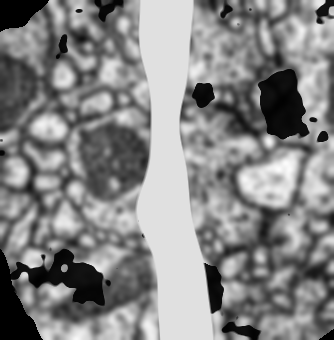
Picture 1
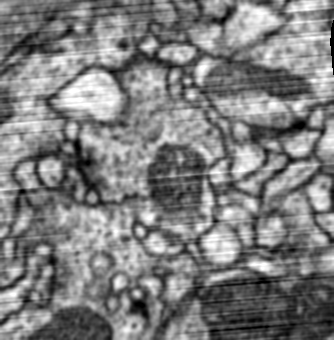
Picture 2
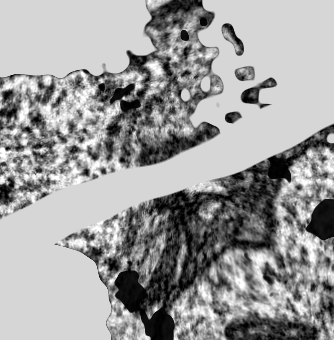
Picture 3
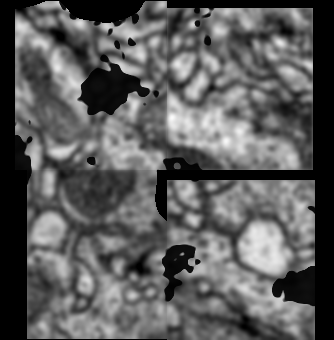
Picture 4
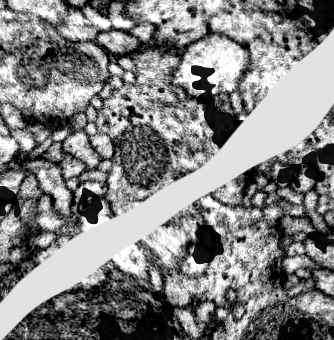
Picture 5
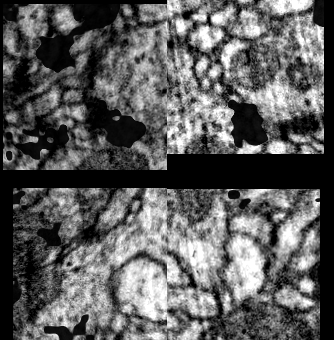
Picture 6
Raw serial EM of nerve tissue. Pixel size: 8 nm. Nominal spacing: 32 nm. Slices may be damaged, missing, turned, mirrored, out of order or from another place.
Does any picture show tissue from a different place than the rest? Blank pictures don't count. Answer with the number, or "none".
3

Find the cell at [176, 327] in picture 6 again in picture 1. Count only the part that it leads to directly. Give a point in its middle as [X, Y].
[84, 63]

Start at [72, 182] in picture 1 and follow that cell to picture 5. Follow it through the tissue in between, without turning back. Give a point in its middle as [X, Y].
[101, 142]

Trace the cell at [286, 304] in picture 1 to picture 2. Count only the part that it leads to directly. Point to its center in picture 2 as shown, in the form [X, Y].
[166, 15]

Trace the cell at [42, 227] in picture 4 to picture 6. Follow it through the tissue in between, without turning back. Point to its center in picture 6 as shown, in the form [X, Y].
[247, 272]

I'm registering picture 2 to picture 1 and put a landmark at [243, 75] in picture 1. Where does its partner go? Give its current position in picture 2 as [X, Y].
[59, 200]

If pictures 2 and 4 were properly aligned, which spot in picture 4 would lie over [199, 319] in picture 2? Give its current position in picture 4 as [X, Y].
[121, 210]

